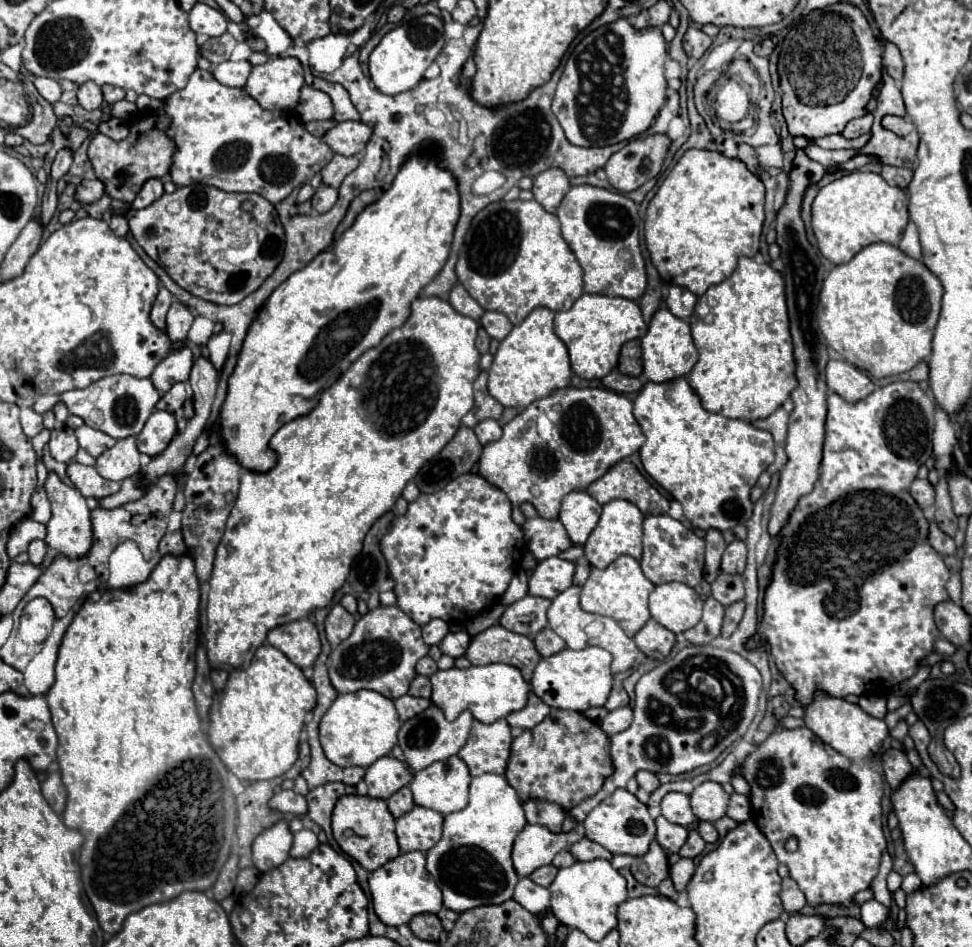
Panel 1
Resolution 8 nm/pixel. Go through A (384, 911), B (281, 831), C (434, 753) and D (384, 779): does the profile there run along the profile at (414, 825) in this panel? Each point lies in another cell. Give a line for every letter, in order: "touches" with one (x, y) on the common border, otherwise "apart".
A: touches (413, 851)
B: apart
C: apart
D: apart

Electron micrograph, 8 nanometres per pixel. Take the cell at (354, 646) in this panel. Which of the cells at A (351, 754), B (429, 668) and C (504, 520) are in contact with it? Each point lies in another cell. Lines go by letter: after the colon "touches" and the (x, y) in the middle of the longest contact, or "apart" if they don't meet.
A: touches (368, 689)
B: touches (416, 663)
C: touches (408, 616)

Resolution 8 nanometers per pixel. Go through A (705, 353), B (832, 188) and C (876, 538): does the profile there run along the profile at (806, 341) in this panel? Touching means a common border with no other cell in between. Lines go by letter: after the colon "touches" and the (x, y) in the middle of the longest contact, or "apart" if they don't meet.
A: touches (790, 334)
B: touches (818, 251)
C: touches (819, 465)

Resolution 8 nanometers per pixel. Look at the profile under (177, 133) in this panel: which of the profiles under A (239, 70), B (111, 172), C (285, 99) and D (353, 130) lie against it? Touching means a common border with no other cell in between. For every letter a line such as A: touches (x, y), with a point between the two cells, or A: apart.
A: touches (223, 83)
B: touches (172, 139)
C: touches (262, 106)
D: touches (327, 145)

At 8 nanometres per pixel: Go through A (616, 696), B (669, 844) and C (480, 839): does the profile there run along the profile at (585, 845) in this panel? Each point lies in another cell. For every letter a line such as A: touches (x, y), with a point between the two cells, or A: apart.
A: apart
B: apart
C: apart

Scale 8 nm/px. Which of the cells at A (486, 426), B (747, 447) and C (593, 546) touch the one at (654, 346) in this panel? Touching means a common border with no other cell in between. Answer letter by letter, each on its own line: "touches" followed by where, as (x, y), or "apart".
A: apart
B: touches (665, 381)
C: apart

